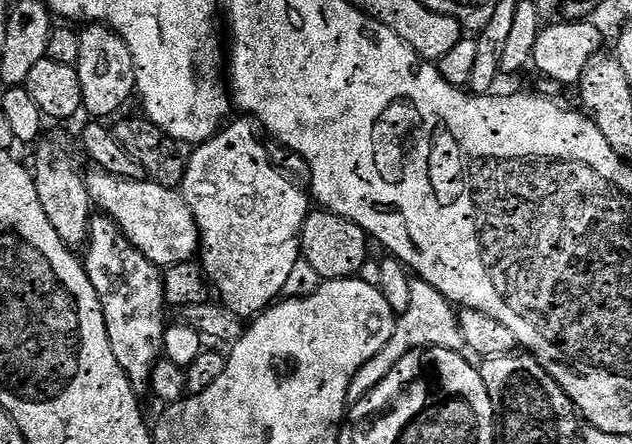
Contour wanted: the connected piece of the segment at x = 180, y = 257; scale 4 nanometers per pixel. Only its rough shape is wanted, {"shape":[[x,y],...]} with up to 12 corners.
{"shape":[[92,168],[88,195],[158,268],[197,257],[183,193]]}

